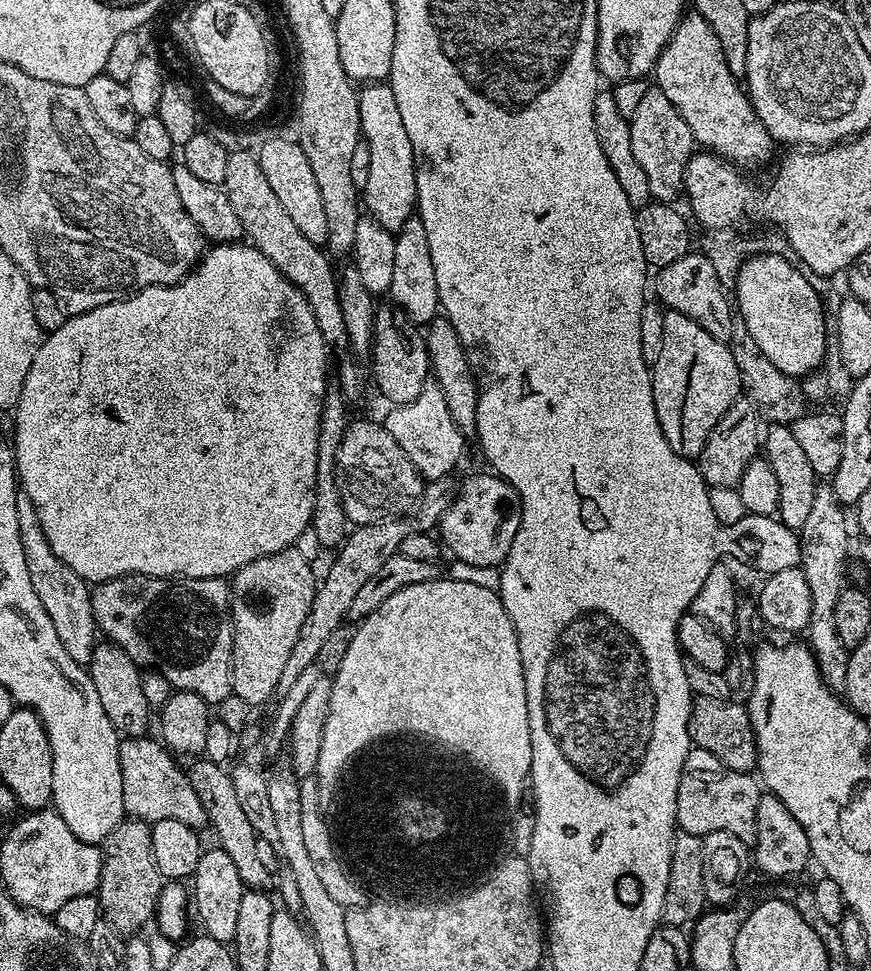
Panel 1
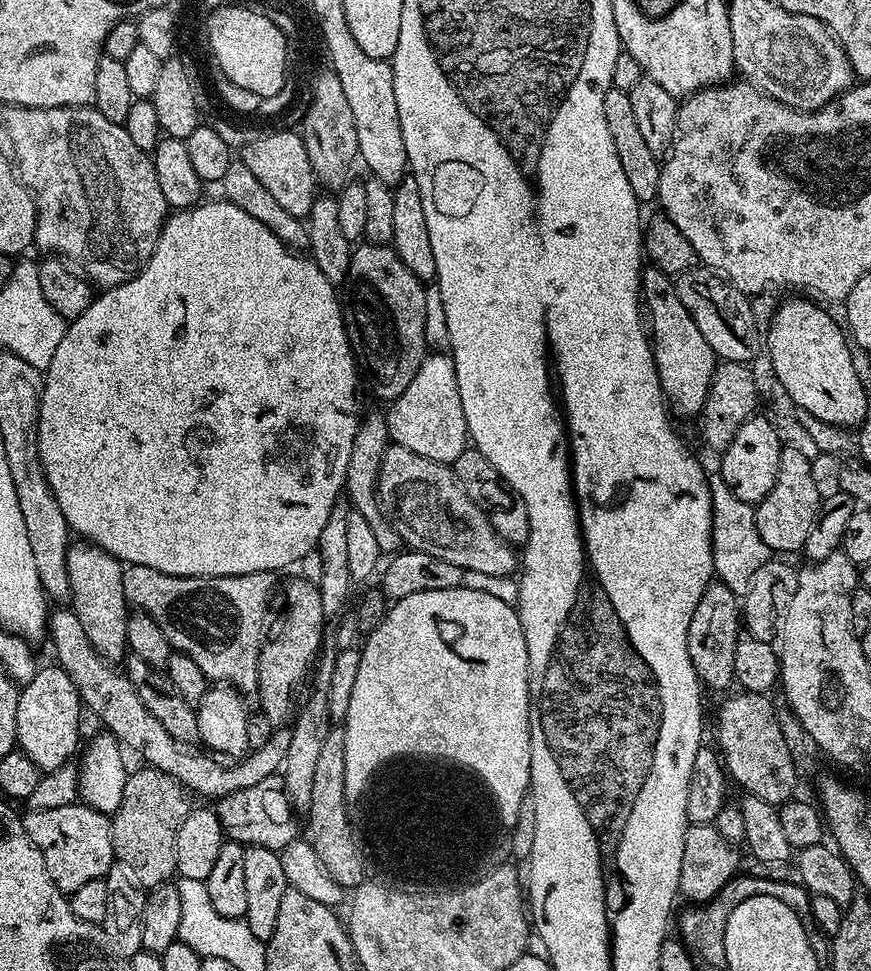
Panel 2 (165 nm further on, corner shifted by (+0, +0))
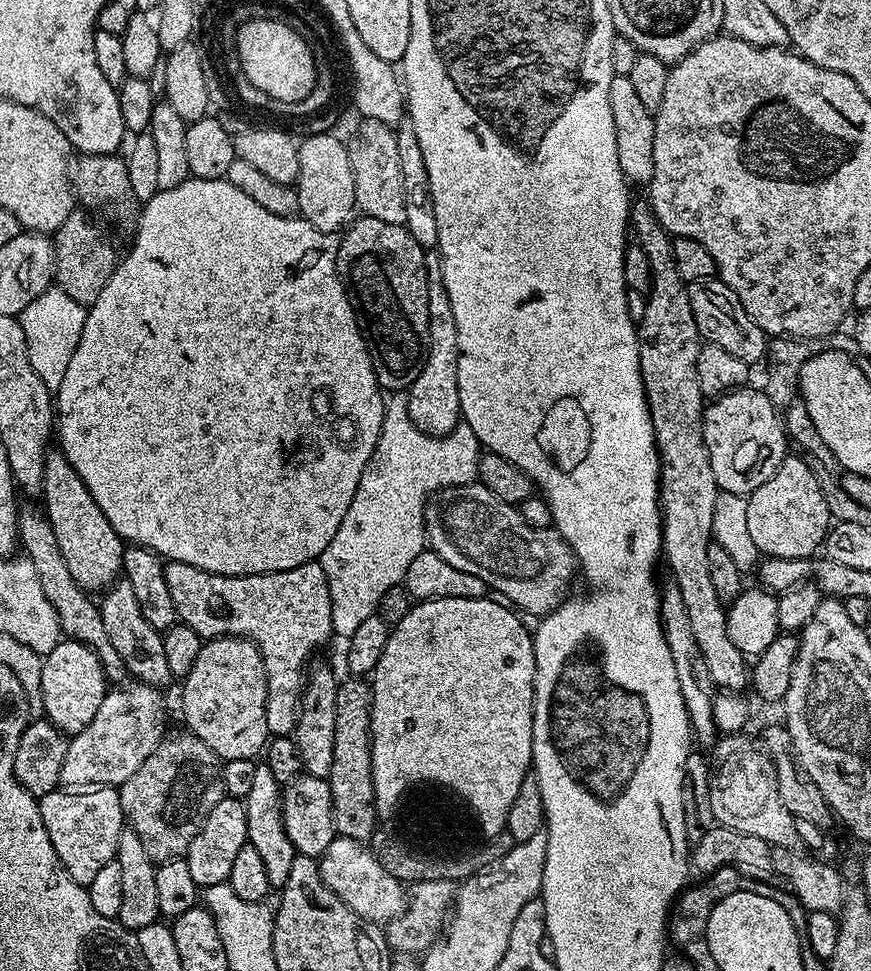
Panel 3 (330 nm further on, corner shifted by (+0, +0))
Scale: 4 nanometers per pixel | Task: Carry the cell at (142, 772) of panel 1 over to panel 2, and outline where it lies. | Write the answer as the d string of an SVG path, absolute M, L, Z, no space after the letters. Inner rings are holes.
M283 775L262 778L262 782L256 783L255 786L246 786L246 790L219 797L217 804L220 805L215 805L214 811L224 828L225 837L229 840L237 840L245 846L262 846L279 852L292 840L297 839L298 816L288 800L288 793L284 791Z

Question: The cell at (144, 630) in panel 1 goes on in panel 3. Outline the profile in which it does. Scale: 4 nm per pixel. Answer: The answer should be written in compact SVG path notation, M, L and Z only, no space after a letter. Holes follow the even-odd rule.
M169 560L164 573L166 590L174 598L179 623L190 626L204 640L242 636L255 644L268 676L271 731L277 736L292 736L312 652L334 636L330 590L322 566L311 560L281 572L223 576L186 562Z

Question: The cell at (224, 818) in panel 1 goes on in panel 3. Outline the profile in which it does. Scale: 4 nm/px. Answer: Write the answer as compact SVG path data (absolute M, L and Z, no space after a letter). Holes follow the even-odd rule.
M123 578L117 579L116 583L104 589L98 603L102 622L106 625L106 635L110 638L110 646L118 650L118 658L122 658L125 673L139 683L159 690L164 690L168 683L173 683L174 677L170 674L170 665L166 659L163 635L157 628L150 626L150 622L146 622L130 582Z

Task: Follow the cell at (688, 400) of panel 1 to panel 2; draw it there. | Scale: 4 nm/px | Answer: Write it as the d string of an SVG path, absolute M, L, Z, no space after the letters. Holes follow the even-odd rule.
M651 266L645 267L640 274L640 294L643 311L652 318L652 357L656 363L660 389L664 392L667 407L675 415L677 412L680 416L699 417L708 397L712 375L716 373L718 358L714 350L710 350L710 342L706 342L706 338L702 338L698 331L698 326L694 326L690 310L682 306L676 281L669 273Z

